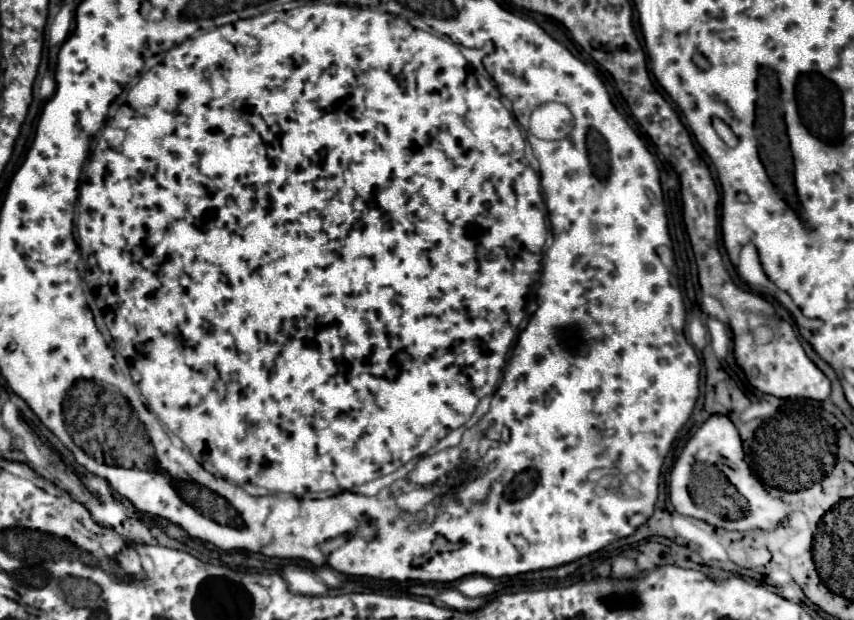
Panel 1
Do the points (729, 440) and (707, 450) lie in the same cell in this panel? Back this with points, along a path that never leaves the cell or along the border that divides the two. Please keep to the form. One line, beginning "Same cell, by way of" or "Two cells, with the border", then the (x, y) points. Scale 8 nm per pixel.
Same cell, by way of (718, 444)

